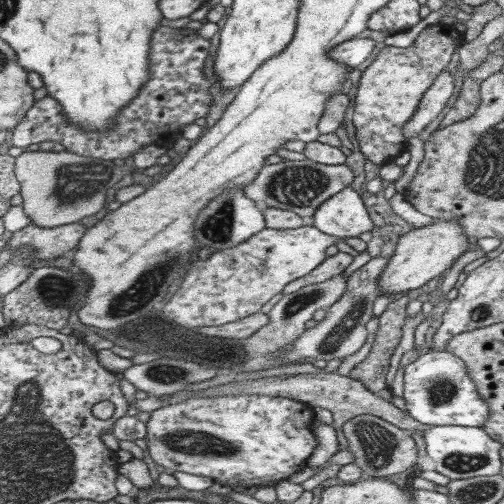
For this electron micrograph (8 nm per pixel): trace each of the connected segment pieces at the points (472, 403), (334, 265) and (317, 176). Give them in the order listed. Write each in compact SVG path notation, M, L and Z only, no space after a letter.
M431 349L405 366L403 397L408 414L428 427L458 425L480 427L490 418L490 405L478 393L466 363L448 350Z
M340 251L337 254L326 257L324 262L312 270L310 274L302 278L296 278L296 280L292 280L292 282L286 284L284 290L282 290L283 296L296 292L296 290L304 288L304 286L308 286L308 284L322 282L332 278L335 274L341 274L350 266L352 259L353 257L350 254Z
M310 159L288 160L264 165L258 176L244 188L243 194L263 208L286 210L310 220L320 204L348 187L354 180L354 173L344 164L320 164Z

